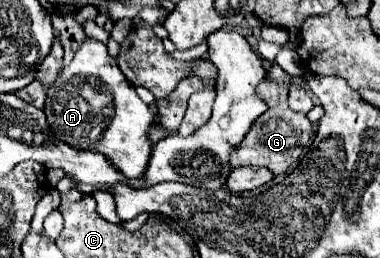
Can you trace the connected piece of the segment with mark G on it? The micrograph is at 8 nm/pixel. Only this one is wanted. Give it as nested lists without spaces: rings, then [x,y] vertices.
[[[262,81],[260,87],[256,87],[256,95],[260,95],[260,99],[264,99],[264,103],[268,103],[268,111],[264,115],[260,115],[260,119],[256,119],[256,123],[252,123],[248,135],[232,149],[230,165],[232,167],[258,165],[258,167],[270,169],[274,175],[288,173],[298,163],[302,149],[308,145],[308,141],[312,137],[312,123],[308,121],[308,117],[304,113],[292,111],[288,107],[288,103],[286,103],[288,83],[278,85],[278,83]]]

